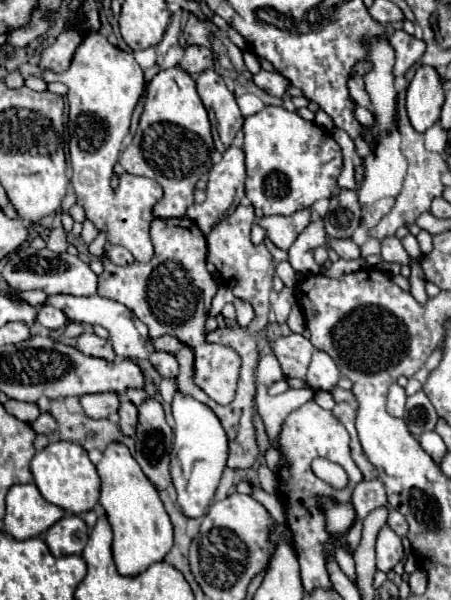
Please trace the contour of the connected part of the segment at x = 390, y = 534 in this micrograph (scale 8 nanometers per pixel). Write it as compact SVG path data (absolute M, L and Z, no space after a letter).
M384 525L376 541L376 567L388 573L402 559L402 555L404 549L400 537L388 525Z

